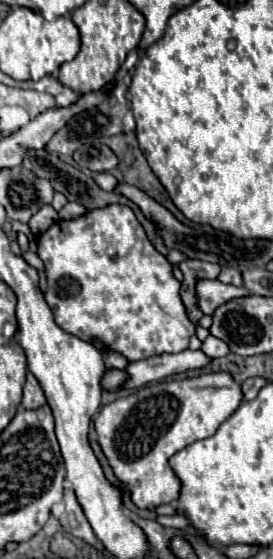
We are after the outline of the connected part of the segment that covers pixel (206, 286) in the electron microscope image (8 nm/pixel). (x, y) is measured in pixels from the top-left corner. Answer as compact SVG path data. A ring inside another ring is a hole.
M199 281L197 283L197 295L199 295L199 307L205 315L211 315L217 305L223 305L225 301L237 299L237 297L247 297L251 295L245 287L235 287L235 285L225 285L221 281Z

